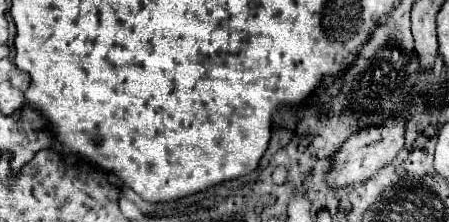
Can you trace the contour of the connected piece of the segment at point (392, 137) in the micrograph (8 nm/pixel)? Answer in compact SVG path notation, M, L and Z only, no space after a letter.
M402 118L386 120L386 124L378 126L378 128L360 130L358 134L350 136L350 140L342 146L342 150L338 150L334 154L332 170L328 174L328 182L334 184L334 186L346 186L346 184L354 184L354 182L363 182L384 164L392 162L394 156L400 152L402 144L404 144L404 120Z

